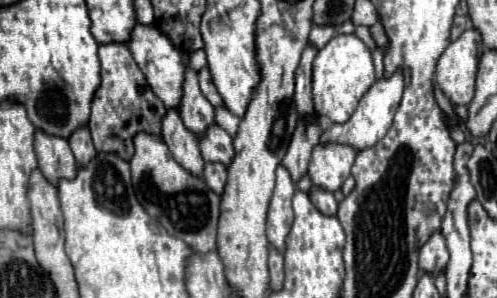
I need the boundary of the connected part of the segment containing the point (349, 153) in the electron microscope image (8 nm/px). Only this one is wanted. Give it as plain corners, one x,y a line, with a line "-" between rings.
318,142
312,150
310,168
308,168
308,176
312,184
322,186
330,192
338,190
346,180
346,176
350,176
350,168
356,160
356,154
358,150
346,144

